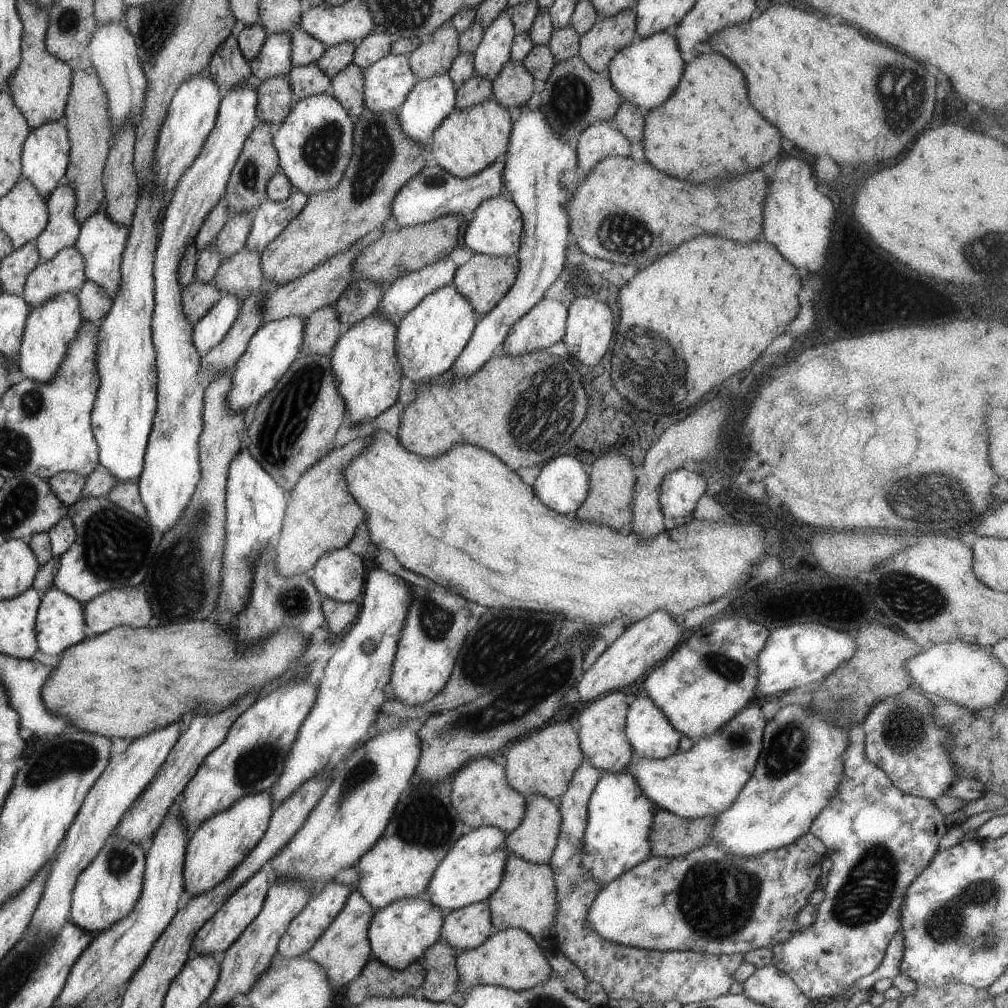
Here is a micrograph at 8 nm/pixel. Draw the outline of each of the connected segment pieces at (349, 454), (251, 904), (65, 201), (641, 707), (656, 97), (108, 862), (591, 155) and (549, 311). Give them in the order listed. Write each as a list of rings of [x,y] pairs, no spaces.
[[[358,436],[346,446],[333,449],[312,466],[288,493],[289,502],[282,531],[279,539],[273,543],[276,552],[276,572],[279,572],[280,576],[290,578],[307,573],[314,568],[320,556],[335,549],[344,549],[348,542],[353,540],[366,516],[348,492],[342,470],[352,462],[352,458],[360,456],[368,444],[368,436]]]
[[[259,871],[256,875],[253,875],[252,879],[249,879],[247,883],[223,905],[223,908],[219,912],[216,912],[216,915],[212,916],[212,919],[208,920],[207,924],[204,924],[203,928],[200,928],[192,944],[192,953],[210,955],[225,954],[228,948],[231,948],[232,944],[236,943],[236,940],[247,931],[252,920],[255,920],[256,916],[259,916],[260,912],[263,911],[263,905],[265,904],[264,898],[267,898],[266,892],[269,892],[268,888],[271,887],[266,872]]]
[[[62,182],[62,184],[52,192],[47,198],[48,207],[48,220],[50,223],[47,225],[47,229],[40,234],[39,238],[35,240],[38,245],[40,260],[46,262],[46,260],[52,260],[54,256],[59,255],[64,248],[70,248],[70,246],[76,245],[79,239],[79,233],[81,224],[79,220],[76,220],[76,195],[74,190],[68,186],[68,183]]]
[[[645,694],[630,704],[625,732],[633,753],[640,758],[664,759],[679,751],[682,735],[664,716],[662,710]]]
[[[669,30],[652,34],[648,38],[636,36],[632,44],[622,48],[607,69],[607,76],[623,100],[640,107],[643,111],[658,108],[678,86],[685,68],[678,40]]]
[[[114,834],[104,844],[99,856],[80,872],[72,890],[71,920],[84,932],[96,936],[128,916],[143,892],[144,852],[138,844],[122,840]]]
[[[608,120],[590,124],[578,136],[577,152],[578,171],[581,175],[592,172],[598,160],[606,156],[630,157],[632,146],[630,140],[618,132]]]
[[[542,298],[530,312],[524,314],[503,343],[503,353],[509,356],[548,350],[561,342],[566,334],[567,309],[558,300]]]

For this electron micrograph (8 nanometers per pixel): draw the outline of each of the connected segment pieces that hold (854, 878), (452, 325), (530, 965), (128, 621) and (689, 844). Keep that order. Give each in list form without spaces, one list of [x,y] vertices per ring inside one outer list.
[[[864,742],[848,744],[844,752],[844,776],[836,796],[812,822],[810,832],[820,838],[832,862],[826,885],[822,886],[824,900],[816,906],[816,920],[784,943],[773,947],[772,964],[786,972],[798,989],[816,1004],[824,1004],[844,996],[859,978],[872,974],[881,965],[890,941],[900,931],[900,908],[910,884],[920,876],[930,860],[941,851],[939,843],[948,831],[942,812],[934,801],[906,795],[876,768],[864,752]]]
[[[452,284],[424,296],[420,304],[412,308],[396,327],[396,358],[402,368],[402,377],[410,378],[414,384],[426,384],[432,378],[440,377],[447,372],[466,348],[479,319],[470,302],[464,296],[460,296],[460,292]]]
[[[515,927],[502,931],[495,930],[477,948],[460,952],[455,959],[455,966],[458,972],[457,996],[466,992],[468,988],[480,984],[524,991],[538,984],[544,984],[550,978],[550,974],[553,974],[544,951],[536,944],[534,938]]]
[[[137,587],[112,589],[84,606],[87,626],[100,635],[120,626],[144,628],[152,620],[151,602]]]
[[[659,809],[650,830],[651,857],[676,858],[704,847],[712,836],[716,817],[686,820]]]

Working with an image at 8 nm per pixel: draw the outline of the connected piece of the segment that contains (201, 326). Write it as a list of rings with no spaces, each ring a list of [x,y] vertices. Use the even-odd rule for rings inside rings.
[[[224,292],[208,314],[194,324],[194,342],[202,358],[227,336],[228,330],[239,319],[241,304],[240,298]]]

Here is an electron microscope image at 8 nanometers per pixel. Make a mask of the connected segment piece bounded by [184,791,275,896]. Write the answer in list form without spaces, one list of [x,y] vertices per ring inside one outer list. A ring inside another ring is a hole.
[[[270,791],[254,792],[231,808],[204,820],[190,834],[184,864],[184,887],[190,896],[200,896],[223,882],[257,847],[270,827],[275,805]]]

